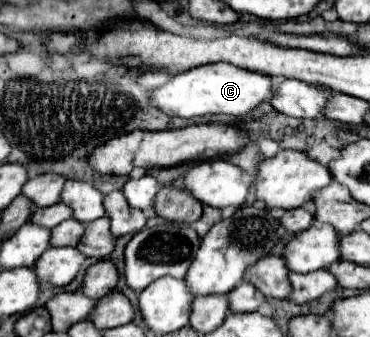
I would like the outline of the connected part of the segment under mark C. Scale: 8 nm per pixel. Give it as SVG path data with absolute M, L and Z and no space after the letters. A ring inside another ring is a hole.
M204 64L180 72L170 78L168 84L156 88L152 92L152 102L156 108L166 112L168 116L192 118L206 114L228 114L228 116L246 116L262 102L270 102L274 98L274 78L244 70L232 64Z

